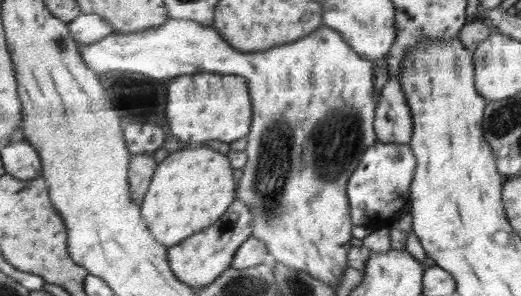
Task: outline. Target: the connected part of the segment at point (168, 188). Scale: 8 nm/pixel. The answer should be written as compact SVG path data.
M197 146L173 152L162 161L162 169L154 173L154 185L150 185L150 193L146 193L146 201L141 205L142 217L153 231L153 237L169 248L221 220L232 201L234 177L226 155L210 147Z

